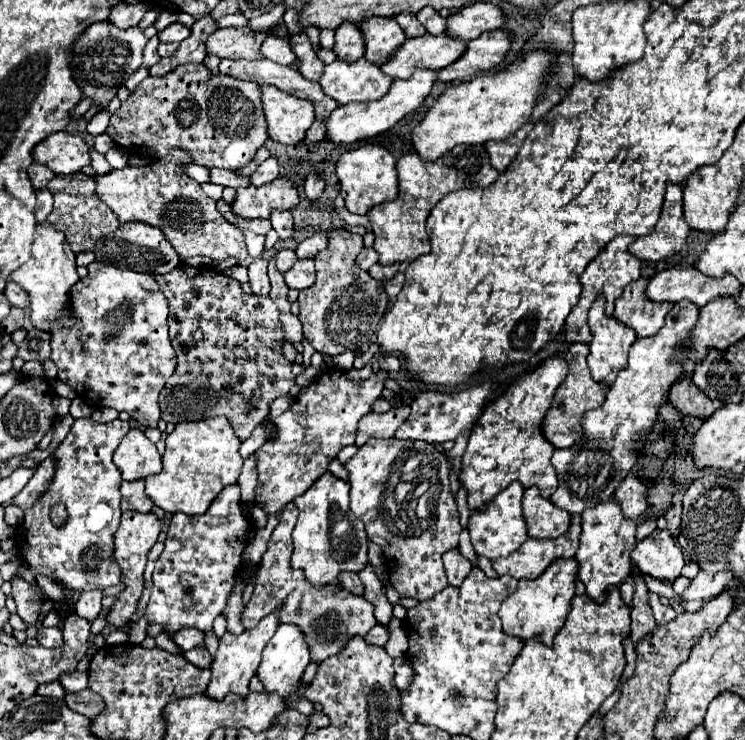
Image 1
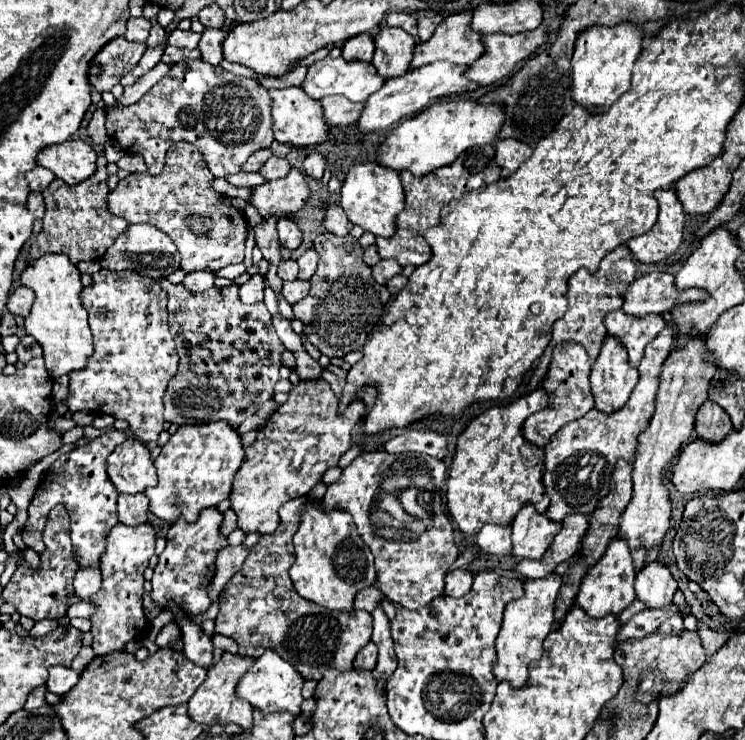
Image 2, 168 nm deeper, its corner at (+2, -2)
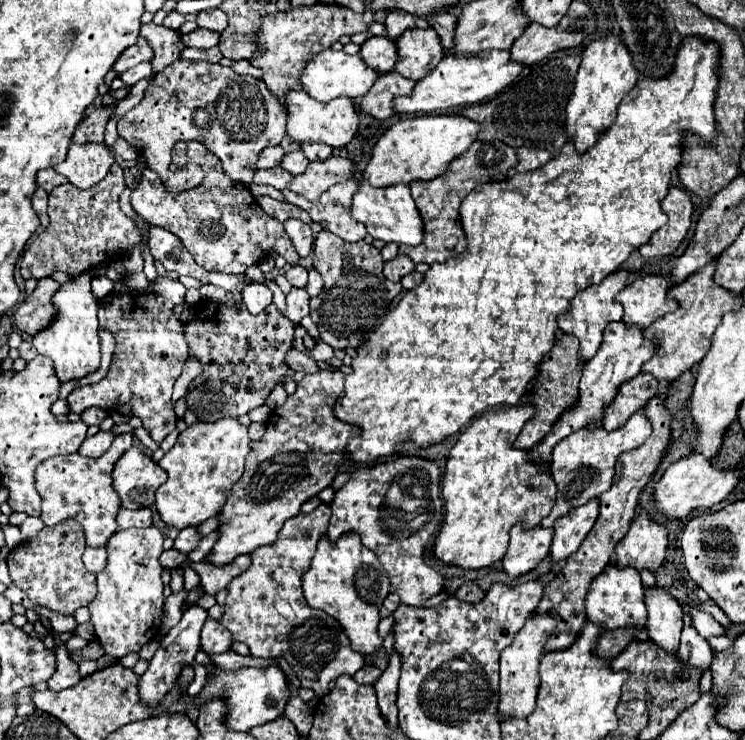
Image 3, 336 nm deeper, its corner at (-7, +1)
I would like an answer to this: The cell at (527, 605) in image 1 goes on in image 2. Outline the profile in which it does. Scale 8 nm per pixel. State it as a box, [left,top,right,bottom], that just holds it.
[494,572,562,686]

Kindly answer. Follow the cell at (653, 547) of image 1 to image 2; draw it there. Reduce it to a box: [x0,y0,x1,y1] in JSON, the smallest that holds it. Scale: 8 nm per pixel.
[634,560,678,608]

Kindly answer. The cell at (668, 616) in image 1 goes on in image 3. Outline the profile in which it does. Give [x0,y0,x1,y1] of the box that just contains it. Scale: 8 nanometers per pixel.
[679,627,713,671]

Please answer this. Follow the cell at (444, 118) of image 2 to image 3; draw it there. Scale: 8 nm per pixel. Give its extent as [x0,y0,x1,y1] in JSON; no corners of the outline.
[363,115,477,187]

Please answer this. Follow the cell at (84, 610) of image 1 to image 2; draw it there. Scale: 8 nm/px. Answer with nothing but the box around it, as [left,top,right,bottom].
[74,570,100,600]

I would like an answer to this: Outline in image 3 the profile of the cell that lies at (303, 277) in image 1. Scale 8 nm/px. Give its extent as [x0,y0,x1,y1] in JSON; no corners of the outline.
[285,287,309,325]

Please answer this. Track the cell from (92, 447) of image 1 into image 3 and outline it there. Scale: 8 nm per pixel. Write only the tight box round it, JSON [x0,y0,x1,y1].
[35,433,133,547]

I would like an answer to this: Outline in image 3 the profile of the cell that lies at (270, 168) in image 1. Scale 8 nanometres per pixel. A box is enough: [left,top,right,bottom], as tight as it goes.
[281,149,309,175]

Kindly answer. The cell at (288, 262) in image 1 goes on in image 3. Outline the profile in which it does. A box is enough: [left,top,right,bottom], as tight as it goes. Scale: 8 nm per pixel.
[285,265,307,287]

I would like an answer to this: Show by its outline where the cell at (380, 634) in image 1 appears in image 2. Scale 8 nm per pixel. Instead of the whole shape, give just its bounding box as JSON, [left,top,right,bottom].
[354,642,378,670]

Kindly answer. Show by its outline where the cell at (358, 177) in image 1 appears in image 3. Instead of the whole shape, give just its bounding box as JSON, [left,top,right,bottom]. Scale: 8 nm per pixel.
[353,181,423,245]

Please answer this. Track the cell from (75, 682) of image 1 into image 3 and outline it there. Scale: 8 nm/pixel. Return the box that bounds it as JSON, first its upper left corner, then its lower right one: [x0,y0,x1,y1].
[49,637,81,691]

